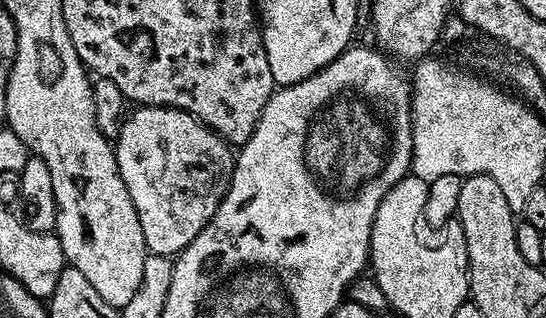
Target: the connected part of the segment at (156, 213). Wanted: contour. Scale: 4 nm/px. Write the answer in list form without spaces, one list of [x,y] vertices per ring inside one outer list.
[[[142,105],[133,110],[121,120],[114,137],[118,171],[122,175],[122,183],[126,183],[126,191],[130,193],[134,211],[138,211],[145,250],[175,258],[204,230],[219,207],[232,178],[234,153],[224,138],[186,111],[165,105]]]

